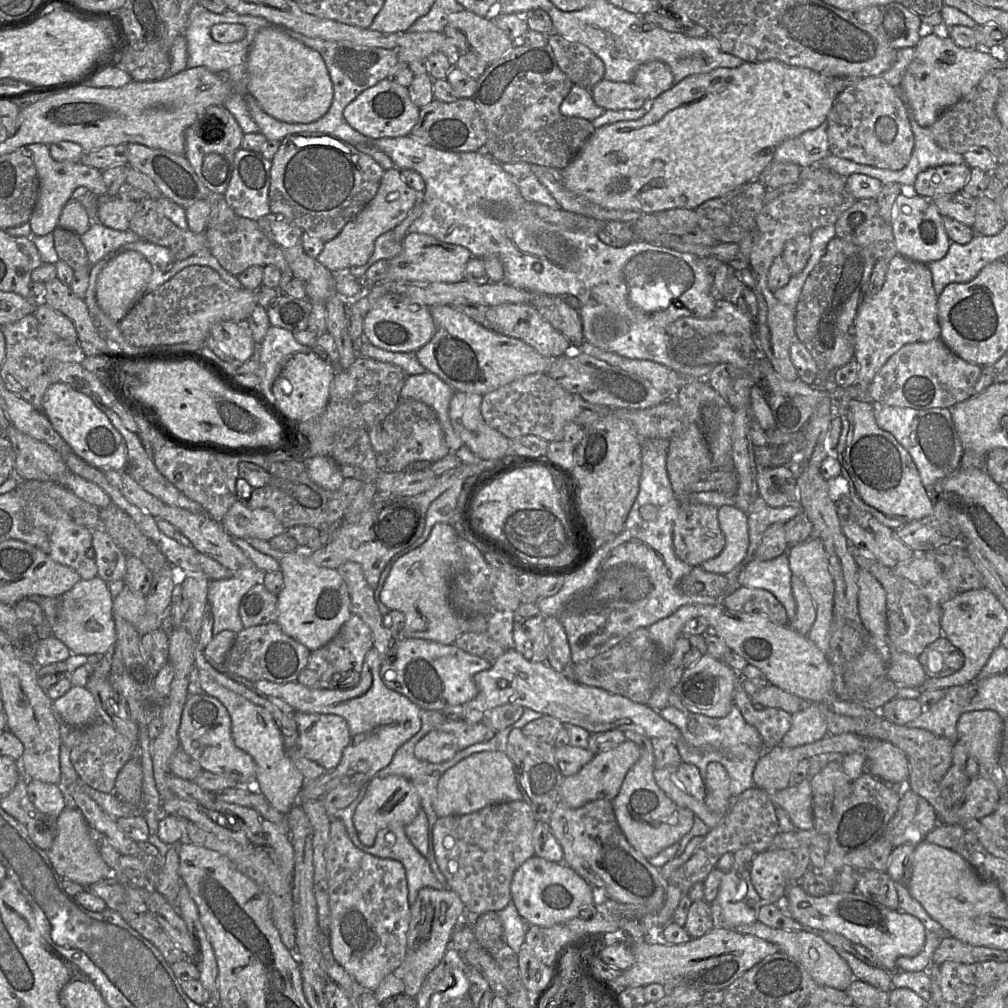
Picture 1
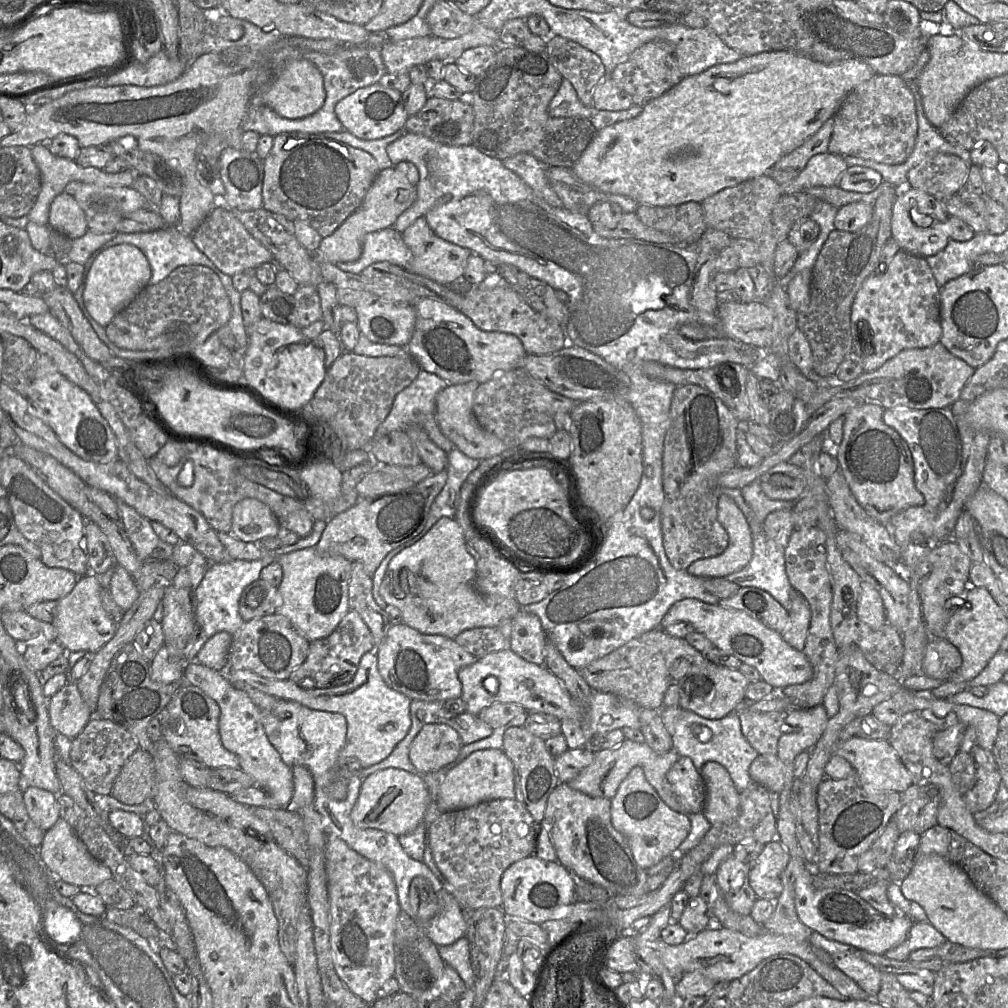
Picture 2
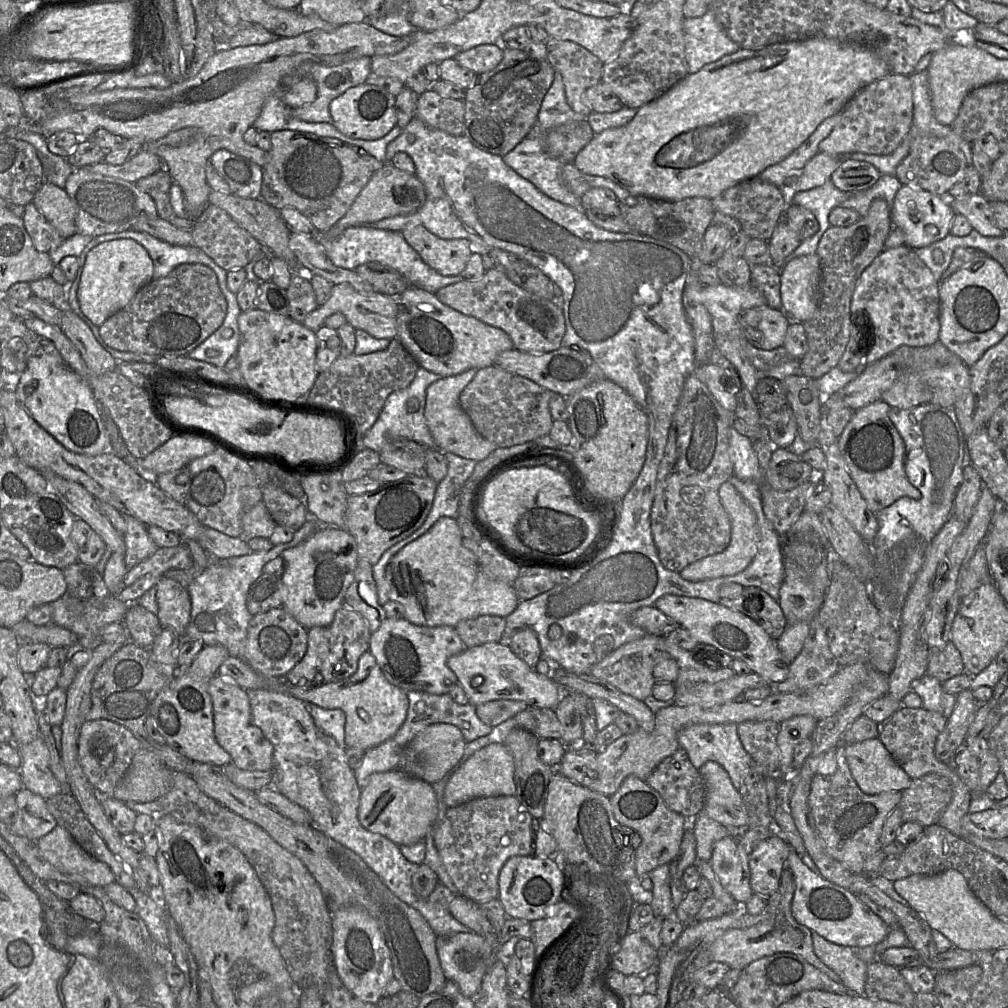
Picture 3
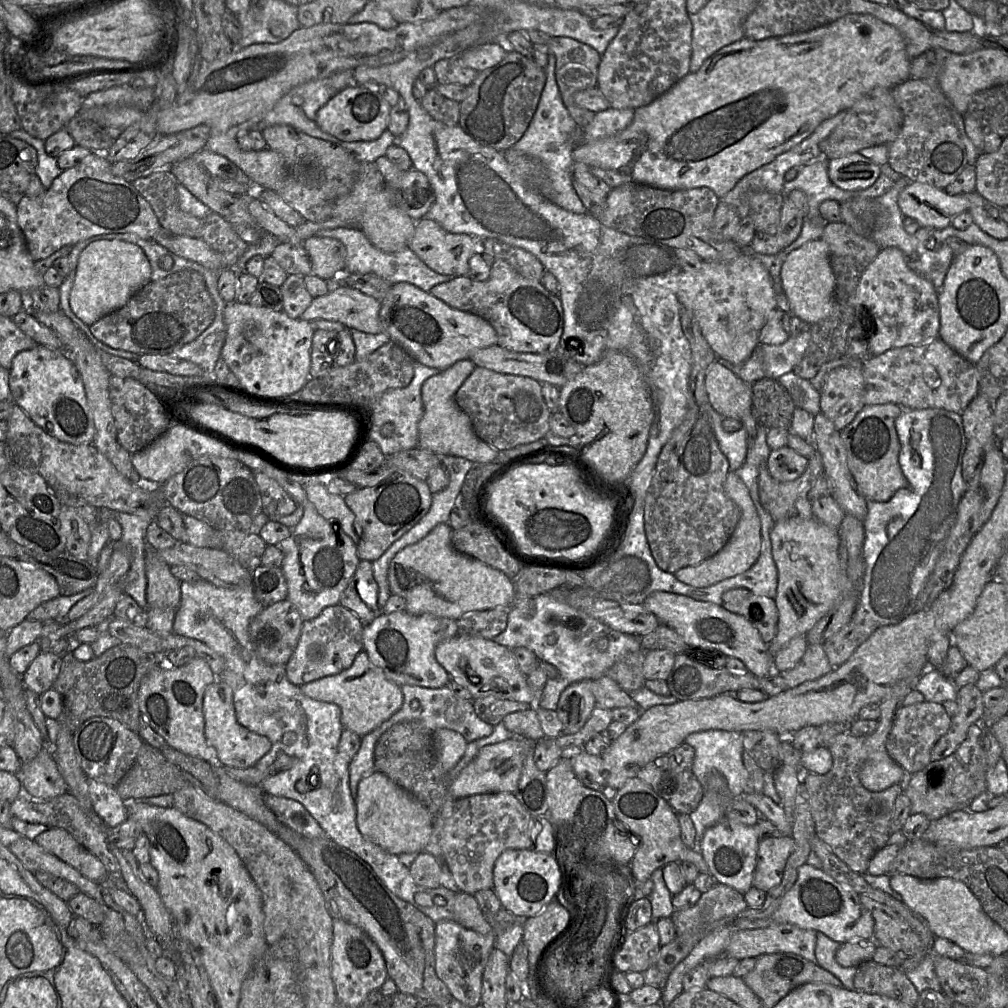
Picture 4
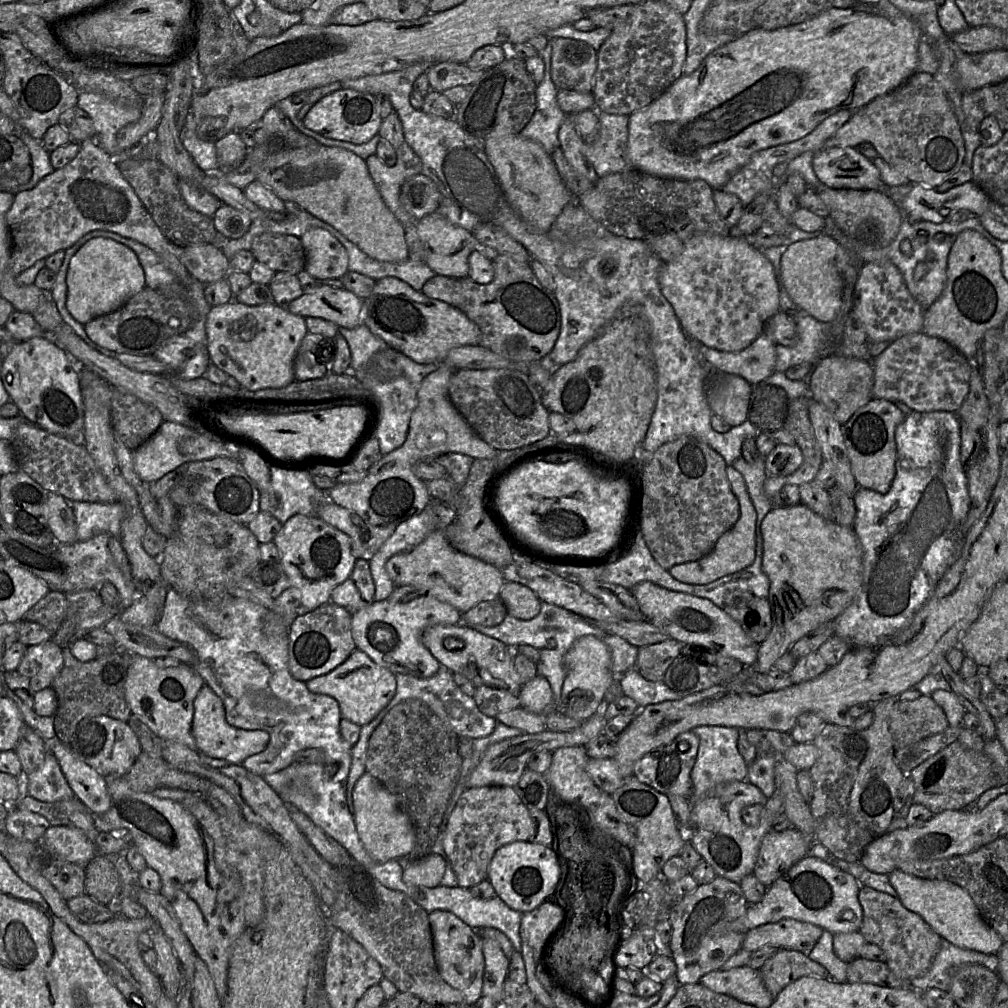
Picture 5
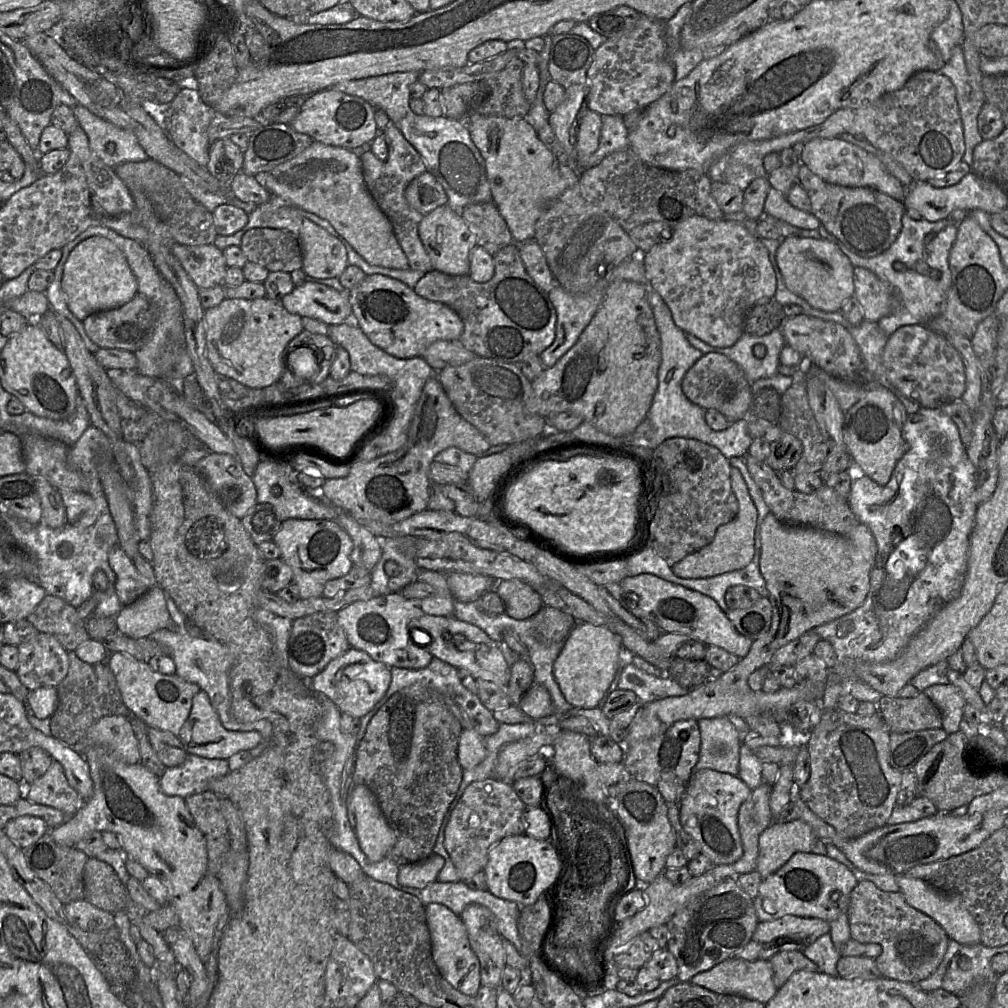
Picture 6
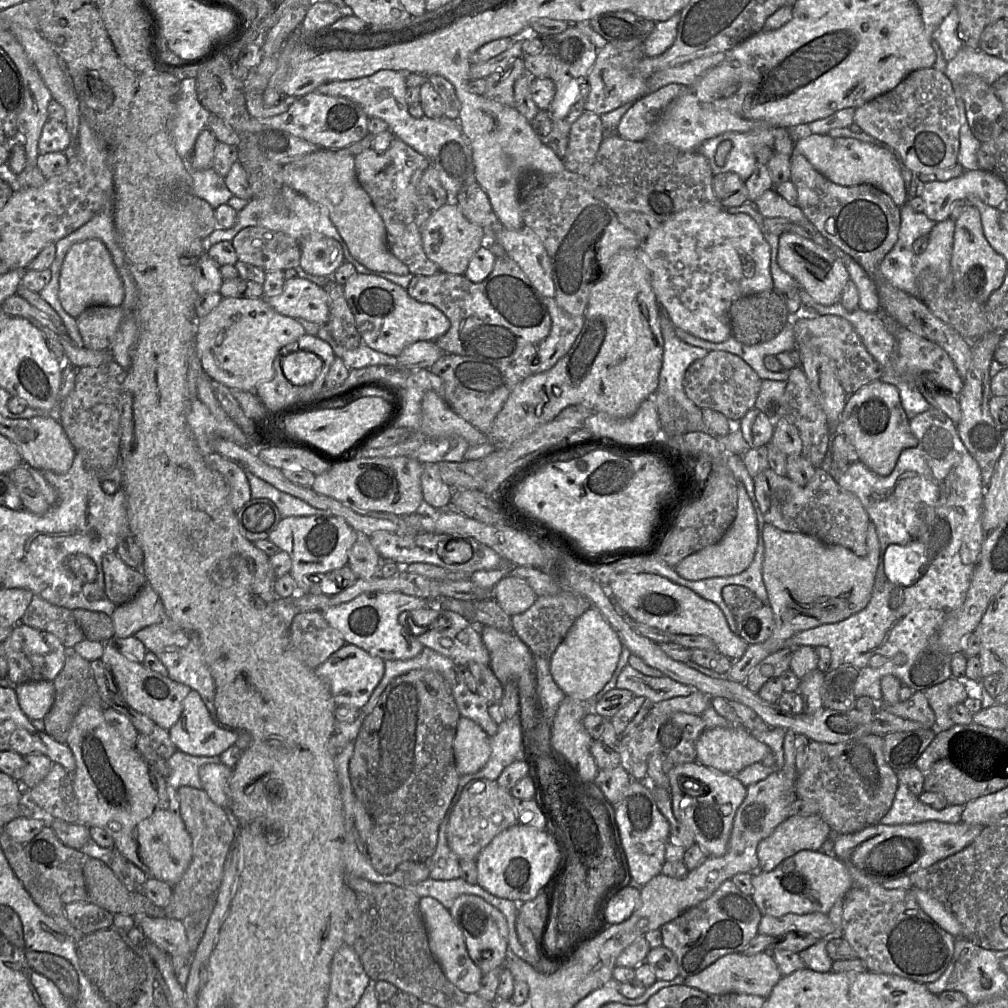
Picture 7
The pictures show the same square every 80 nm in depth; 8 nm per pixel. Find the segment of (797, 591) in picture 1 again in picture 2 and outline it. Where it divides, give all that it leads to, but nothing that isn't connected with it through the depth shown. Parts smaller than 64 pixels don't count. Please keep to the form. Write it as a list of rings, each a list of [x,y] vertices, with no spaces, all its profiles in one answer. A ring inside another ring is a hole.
[[[794,592],[789,622],[781,633],[783,639],[796,650],[802,651],[811,622],[811,610],[808,601],[798,592]]]

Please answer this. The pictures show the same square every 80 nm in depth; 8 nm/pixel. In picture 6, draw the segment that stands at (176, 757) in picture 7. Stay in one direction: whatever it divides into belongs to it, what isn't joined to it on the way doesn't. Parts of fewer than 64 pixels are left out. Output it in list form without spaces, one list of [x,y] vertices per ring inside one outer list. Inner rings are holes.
[[[188,754],[183,764],[165,769],[159,785],[164,794],[185,799],[209,791],[209,783],[226,776],[229,771],[226,759],[207,759]]]

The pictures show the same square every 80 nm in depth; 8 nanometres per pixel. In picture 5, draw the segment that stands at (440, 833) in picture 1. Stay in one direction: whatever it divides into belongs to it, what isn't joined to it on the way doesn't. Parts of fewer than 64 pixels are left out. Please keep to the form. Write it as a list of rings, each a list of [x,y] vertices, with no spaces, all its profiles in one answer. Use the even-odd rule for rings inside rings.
[[[472,787],[462,793],[449,817],[443,848],[459,886],[469,889],[488,879],[488,866],[498,848],[515,841],[529,841],[532,835],[530,811],[513,787]]]

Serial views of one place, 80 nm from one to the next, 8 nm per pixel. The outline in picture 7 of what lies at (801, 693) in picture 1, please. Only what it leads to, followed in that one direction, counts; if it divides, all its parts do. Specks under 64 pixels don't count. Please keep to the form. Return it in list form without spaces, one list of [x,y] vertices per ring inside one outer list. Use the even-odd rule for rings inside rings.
[[[648,572],[625,573],[603,586],[613,597],[613,606],[616,601],[637,622],[671,634],[707,636],[715,643],[718,652],[733,661],[740,659],[749,647],[745,640],[730,630],[724,614],[715,603],[663,576]]]

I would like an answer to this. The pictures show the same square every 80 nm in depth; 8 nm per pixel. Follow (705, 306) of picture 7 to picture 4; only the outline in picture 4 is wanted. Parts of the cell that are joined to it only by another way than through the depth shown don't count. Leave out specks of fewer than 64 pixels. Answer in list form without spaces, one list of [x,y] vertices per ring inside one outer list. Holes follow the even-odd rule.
[[[744,251],[731,261],[702,261],[695,271],[682,270],[676,295],[681,305],[693,312],[716,356],[734,365],[746,362],[759,346],[761,330],[770,313],[777,309],[768,270]]]

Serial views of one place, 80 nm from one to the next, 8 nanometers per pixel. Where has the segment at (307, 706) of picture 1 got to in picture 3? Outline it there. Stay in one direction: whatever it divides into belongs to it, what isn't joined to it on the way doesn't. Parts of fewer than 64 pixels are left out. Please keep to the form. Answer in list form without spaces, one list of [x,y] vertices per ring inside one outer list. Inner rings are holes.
[[[366,651],[358,661],[356,672],[339,682],[314,687],[293,685],[286,679],[267,679],[253,670],[244,660],[229,656],[220,666],[219,676],[234,681],[245,690],[272,689],[310,702],[325,709],[341,709],[345,713],[345,744],[364,752],[394,737],[407,717],[407,692],[390,683],[377,664],[374,655]]]

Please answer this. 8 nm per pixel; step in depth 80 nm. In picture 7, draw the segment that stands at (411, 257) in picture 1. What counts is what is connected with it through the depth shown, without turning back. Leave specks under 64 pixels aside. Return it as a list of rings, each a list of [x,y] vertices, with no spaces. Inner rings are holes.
[[[448,202],[432,212],[421,228],[421,237],[426,256],[436,263],[442,272],[456,275],[464,275],[471,258],[487,241],[486,231],[482,227],[470,222],[454,202]]]

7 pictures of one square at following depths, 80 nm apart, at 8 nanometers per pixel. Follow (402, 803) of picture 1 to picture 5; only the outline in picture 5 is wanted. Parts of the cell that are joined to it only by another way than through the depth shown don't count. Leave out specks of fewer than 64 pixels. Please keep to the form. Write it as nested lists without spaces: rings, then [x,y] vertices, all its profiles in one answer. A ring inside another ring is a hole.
[[[364,773],[356,782],[352,796],[356,831],[370,857],[377,863],[408,857],[416,843],[415,827],[411,818],[400,808],[396,797],[369,773]]]

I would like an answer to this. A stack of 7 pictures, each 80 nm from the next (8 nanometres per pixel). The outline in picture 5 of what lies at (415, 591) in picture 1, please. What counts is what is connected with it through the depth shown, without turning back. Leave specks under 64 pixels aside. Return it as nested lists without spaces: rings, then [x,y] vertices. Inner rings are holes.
[[[436,529],[412,550],[390,557],[385,567],[396,587],[414,586],[426,595],[452,605],[461,614],[482,601],[499,597],[505,582],[495,566],[454,549],[446,538],[445,529]]]

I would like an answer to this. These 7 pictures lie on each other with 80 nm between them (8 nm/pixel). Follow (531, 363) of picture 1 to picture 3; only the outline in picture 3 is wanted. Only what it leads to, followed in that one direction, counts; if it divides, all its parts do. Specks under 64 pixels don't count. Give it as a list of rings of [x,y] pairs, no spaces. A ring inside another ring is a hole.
[[[411,286],[398,296],[398,337],[419,365],[442,377],[492,366],[499,354],[515,349],[510,336],[497,327],[465,315],[423,288]]]

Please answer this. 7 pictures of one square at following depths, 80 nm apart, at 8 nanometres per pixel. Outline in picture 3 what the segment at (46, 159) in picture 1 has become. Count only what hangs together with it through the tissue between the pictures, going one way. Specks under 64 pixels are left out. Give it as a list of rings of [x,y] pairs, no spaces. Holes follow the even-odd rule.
[[[142,149],[132,159],[121,165],[108,164],[104,160],[103,162],[84,167],[88,167],[101,175],[132,183],[136,183],[141,178],[165,169],[162,159],[156,153],[147,149]]]

